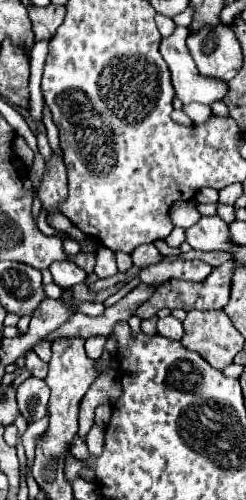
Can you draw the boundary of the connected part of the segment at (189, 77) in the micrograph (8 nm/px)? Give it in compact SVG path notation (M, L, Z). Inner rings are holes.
M179 26L169 38L163 38L159 44L159 52L169 66L177 98L183 104L211 104L215 100L221 100L227 92L227 84L221 80L205 80L205 76L199 76L195 62L185 46L185 38L185 28Z

